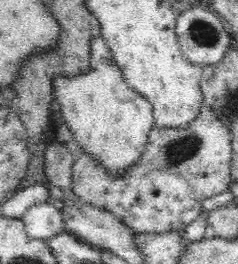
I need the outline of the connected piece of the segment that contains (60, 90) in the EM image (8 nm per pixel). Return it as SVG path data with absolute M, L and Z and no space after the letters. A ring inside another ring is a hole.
M102 36L91 41L90 51L91 68L86 73L75 76L74 79L56 77L53 94L59 103L66 125L72 130L73 139L78 141L81 149L106 167L108 174L119 174L134 166L141 153L144 153L150 130L155 124L153 105L126 84L123 73L114 63L110 48Z

